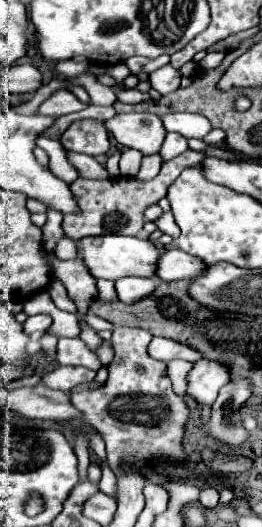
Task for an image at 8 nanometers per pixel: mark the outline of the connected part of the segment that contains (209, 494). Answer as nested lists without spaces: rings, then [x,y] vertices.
[[[204,487],[202,493],[200,493],[200,503],[204,507],[216,507],[218,499],[220,499],[220,495],[218,495],[218,491],[214,487]]]

